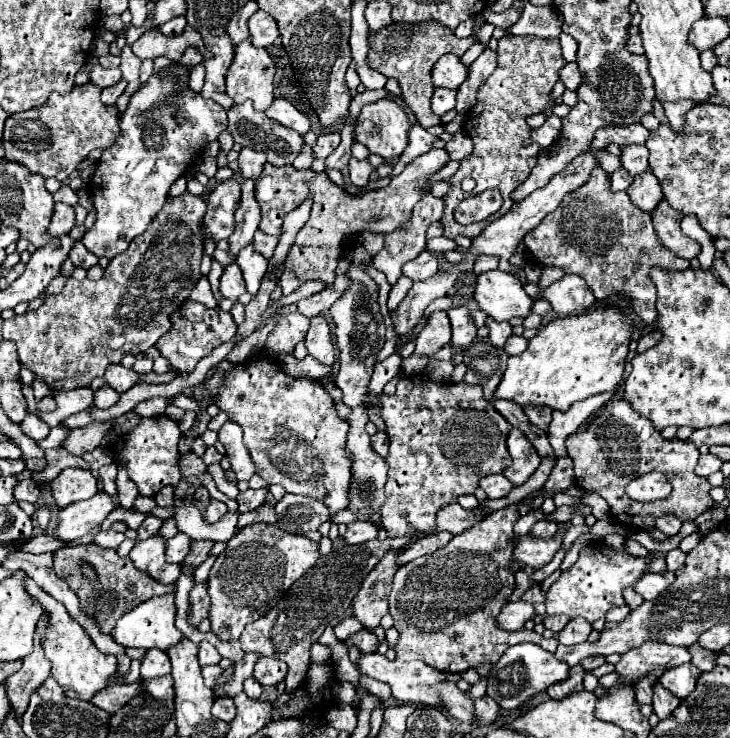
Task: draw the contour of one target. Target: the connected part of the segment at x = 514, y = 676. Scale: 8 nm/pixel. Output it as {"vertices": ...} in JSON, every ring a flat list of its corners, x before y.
{"vertices":[[519,643,507,649,495,669,489,675,489,687,487,695,493,697,503,709,517,709,527,699,543,693,547,687,561,683,569,677,571,667,565,661,559,661,555,653,547,653,543,647,535,643]]}

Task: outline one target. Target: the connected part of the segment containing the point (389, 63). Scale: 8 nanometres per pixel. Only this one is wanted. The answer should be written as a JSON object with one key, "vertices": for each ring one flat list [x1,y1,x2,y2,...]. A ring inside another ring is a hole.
{"vertices":[[427,21,427,23,417,23,417,25,393,23,379,33,369,33,369,43,371,43,369,65,373,69,377,69,379,73,383,73,385,77,395,77,399,81,401,91,403,91,403,101,405,101,405,105,411,107,417,121,425,129,429,129,433,125,441,125,441,117,437,117,431,111,431,103,429,103,431,89,433,89,431,67,445,53,453,53,453,55,461,57,473,43,473,37,457,39,453,35,453,31,441,27,435,21]]}

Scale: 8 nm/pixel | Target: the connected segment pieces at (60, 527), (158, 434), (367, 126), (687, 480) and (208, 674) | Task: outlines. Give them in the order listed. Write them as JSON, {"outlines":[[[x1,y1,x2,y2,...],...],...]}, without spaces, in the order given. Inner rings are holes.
{"outlines":[[[105,491,95,493,95,497,87,501,71,503,65,509,61,509,55,535,61,541,77,541,79,537,99,527,113,509,117,509,115,497]],[[157,415,157,417,143,419,127,437,117,441,115,451,127,459,129,477,139,487,139,495,155,497,163,485,175,487,179,483,179,479,181,479,179,467,177,467,177,463,179,463,179,451,177,451,179,437,181,437,181,431,179,431,177,423,165,415]],[[379,99,363,107,355,125,355,139,383,159,397,159,407,147,409,127,405,111,393,99]],[[609,399,599,409,591,425,587,429,579,429,573,435,569,435,565,445,575,465,577,485,585,491,599,493,609,503,615,521,623,525,653,527,655,523,651,521,667,513,683,521,697,519,703,511,707,511,707,507,713,505,713,499,709,495,711,483,705,477,697,477,693,471,699,461,699,449,695,449,695,443,687,443,677,437,665,439,661,431,655,431,651,421,635,413,635,409,631,409,631,403,625,399],[649,471,665,473,667,481,673,487,671,495,651,503,633,501,625,493,627,483]],[[209,665,209,667,203,667,203,677,205,677,205,685,207,687,213,687,219,677,223,675,223,669,219,665]]]}

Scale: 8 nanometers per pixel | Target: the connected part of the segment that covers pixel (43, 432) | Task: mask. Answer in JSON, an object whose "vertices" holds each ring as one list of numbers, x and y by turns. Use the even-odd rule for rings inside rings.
{"vertices":[[31,413,23,419,21,429,27,437,31,437,35,441,43,441,49,435,49,425,43,419,39,419,37,415,31,415]]}

